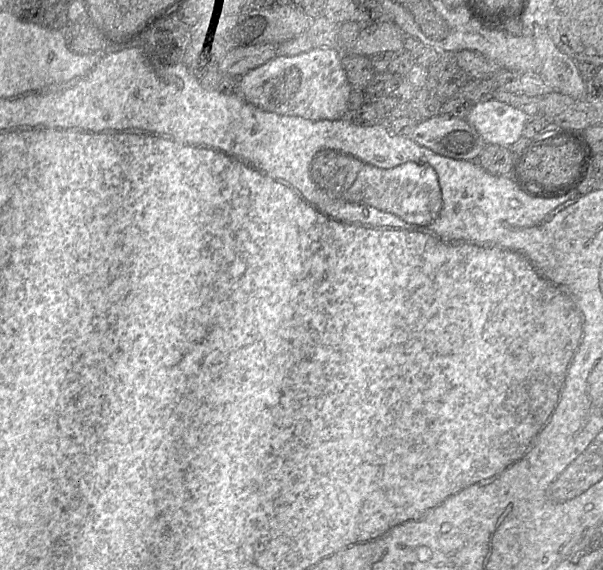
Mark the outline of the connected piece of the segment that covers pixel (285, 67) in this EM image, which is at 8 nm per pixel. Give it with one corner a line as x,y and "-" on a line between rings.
312,48
297,55
276,56
239,78
237,93
264,111
308,120
340,120
352,88
346,77
343,54
336,48

